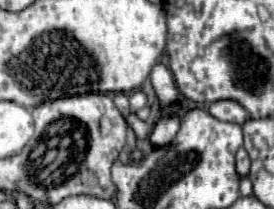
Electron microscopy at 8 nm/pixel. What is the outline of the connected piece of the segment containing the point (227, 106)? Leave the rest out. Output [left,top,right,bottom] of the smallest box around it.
[210,99,248,125]

